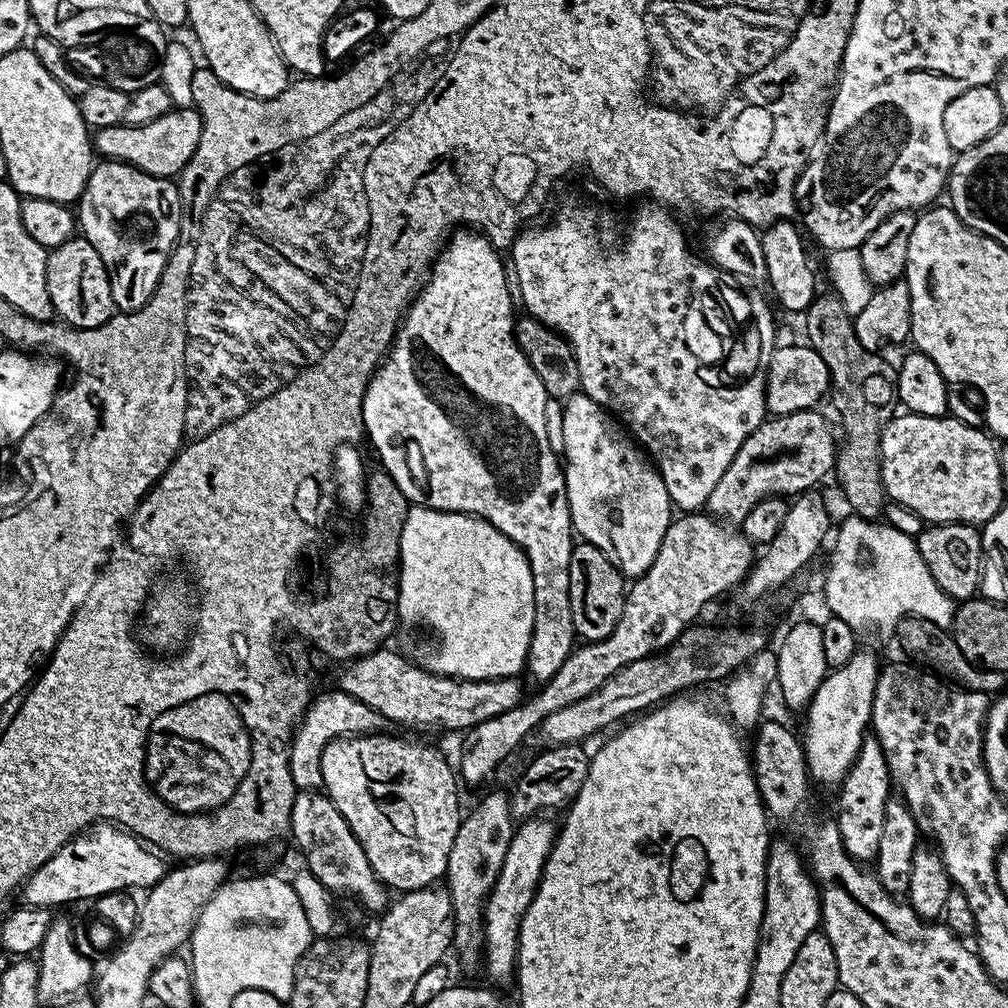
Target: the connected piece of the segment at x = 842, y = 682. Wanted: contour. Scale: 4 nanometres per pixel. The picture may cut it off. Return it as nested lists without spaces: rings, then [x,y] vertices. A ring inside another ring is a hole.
[[[858,650],[850,658],[850,662],[846,662],[846,666],[831,669],[818,686],[818,690],[812,695],[812,700],[803,713],[805,716],[802,743],[804,745],[804,757],[808,763],[808,774],[817,785],[832,784],[832,786],[838,786],[846,778],[854,758],[858,758],[858,750],[862,746],[872,723],[874,690],[880,677],[881,667],[881,661],[876,661],[874,653]]]

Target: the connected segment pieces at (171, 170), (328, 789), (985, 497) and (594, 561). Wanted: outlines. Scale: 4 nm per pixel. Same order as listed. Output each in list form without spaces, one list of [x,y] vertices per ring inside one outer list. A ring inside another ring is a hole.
[[[173,107],[172,111],[162,114],[162,118],[146,122],[146,126],[122,123],[95,129],[94,148],[105,160],[121,160],[123,164],[130,164],[151,176],[176,178],[186,162],[190,162],[201,134],[202,122],[195,108]]]
[[[360,734],[355,738],[331,740],[322,750],[322,758],[320,759],[322,778],[320,779],[320,783],[328,799],[334,802],[334,806],[342,814],[342,818],[346,818],[346,822],[350,826],[354,838],[358,838],[358,842],[370,862],[370,866],[374,870],[374,874],[385,886],[392,890],[397,888],[395,891],[400,894],[413,892],[419,888],[433,887],[437,882],[445,879],[447,859],[450,858],[450,850],[454,844],[455,834],[457,834],[461,824],[462,810],[460,812],[460,796],[456,793],[456,784],[458,785],[457,773],[454,771],[453,765],[452,768],[448,765],[447,758],[432,744],[419,744],[416,740],[403,740],[400,736],[380,735],[384,734]]]
[[[916,412],[893,415],[880,435],[880,465],[882,482],[888,500],[901,504],[928,524],[971,524],[982,526],[998,510],[1005,507],[1000,454],[993,437],[983,427],[966,426],[950,415],[919,416]]]
[[[580,542],[570,554],[570,610],[574,610],[574,626],[581,641],[604,640],[618,626],[626,595],[626,580],[620,571],[593,544]]]

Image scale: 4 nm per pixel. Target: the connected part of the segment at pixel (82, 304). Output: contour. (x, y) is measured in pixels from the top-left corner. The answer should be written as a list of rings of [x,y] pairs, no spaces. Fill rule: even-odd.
[[[73,238],[62,242],[62,246],[51,249],[46,262],[46,290],[50,290],[50,302],[53,313],[65,325],[73,328],[93,328],[102,326],[114,314],[110,278],[98,250],[90,246],[90,242],[83,238]]]

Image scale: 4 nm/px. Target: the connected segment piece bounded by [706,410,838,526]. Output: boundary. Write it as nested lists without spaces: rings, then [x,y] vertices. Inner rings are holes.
[[[820,410],[773,415],[759,424],[746,438],[738,454],[734,454],[730,466],[726,466],[726,474],[718,478],[718,486],[714,486],[710,494],[707,511],[733,525],[743,525],[746,514],[766,497],[795,498],[813,491],[827,476],[829,479],[836,466],[837,451],[837,433],[836,436],[832,433]]]

